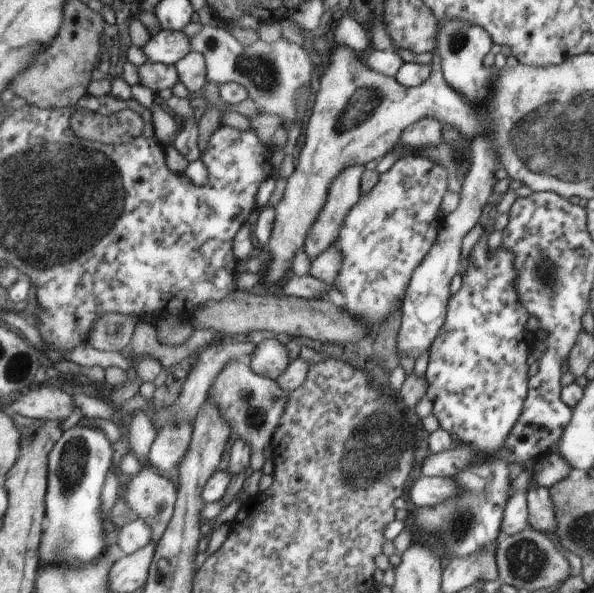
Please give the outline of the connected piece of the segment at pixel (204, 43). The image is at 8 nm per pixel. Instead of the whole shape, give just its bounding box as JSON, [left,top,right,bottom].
[189,24,314,131]

